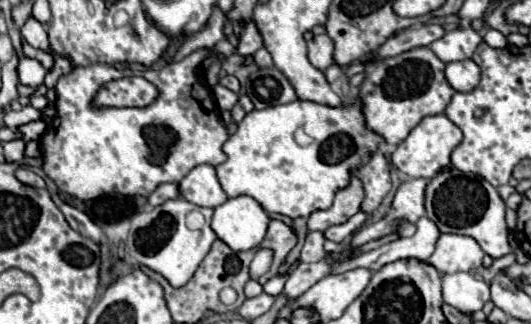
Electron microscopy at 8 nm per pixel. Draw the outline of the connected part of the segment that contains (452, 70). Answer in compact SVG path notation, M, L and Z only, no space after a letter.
M461 60L461 62L447 64L445 76L457 92L471 92L479 84L479 68L473 60Z

